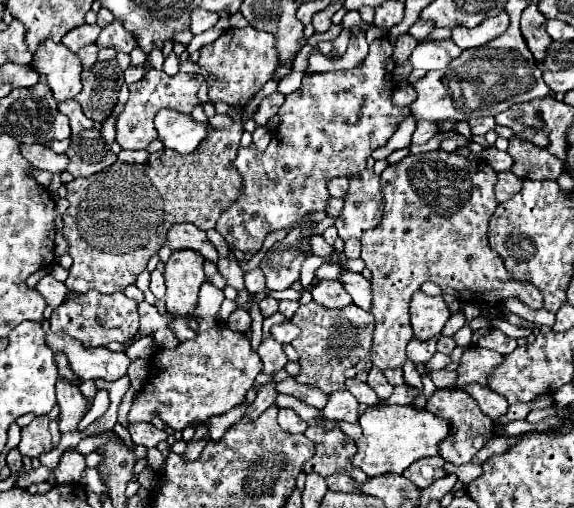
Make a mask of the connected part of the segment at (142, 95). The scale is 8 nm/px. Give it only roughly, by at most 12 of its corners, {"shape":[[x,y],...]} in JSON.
{"shape":[[149,66],[129,84],[115,142],[147,148],[163,108],[189,114],[201,74],[167,76]]}

